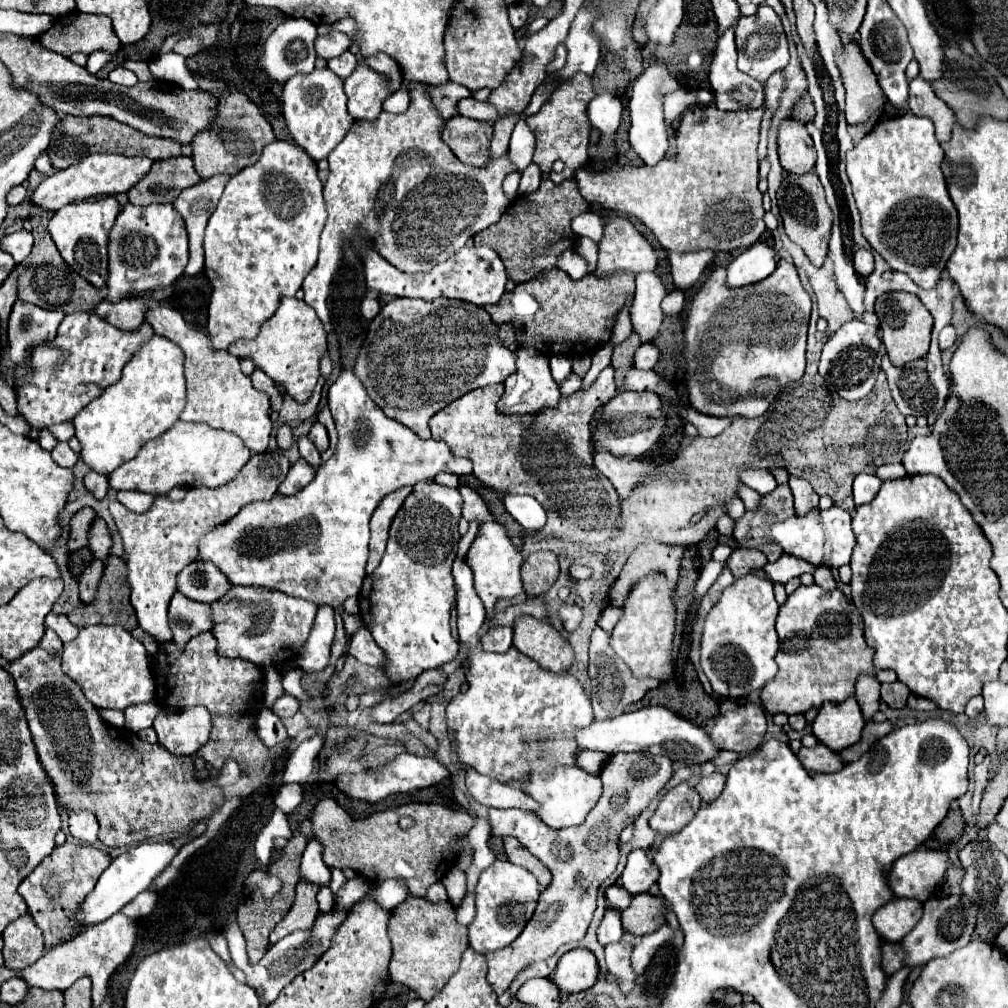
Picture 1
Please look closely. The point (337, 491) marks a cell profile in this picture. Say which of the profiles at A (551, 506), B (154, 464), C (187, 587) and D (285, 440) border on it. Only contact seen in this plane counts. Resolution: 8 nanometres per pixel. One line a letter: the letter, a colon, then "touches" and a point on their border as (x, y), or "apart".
A: touches (453, 453)
B: apart
C: touches (218, 569)
D: apart

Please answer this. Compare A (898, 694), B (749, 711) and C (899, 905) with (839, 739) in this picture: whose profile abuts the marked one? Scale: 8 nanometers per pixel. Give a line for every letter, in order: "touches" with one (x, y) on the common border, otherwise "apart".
A: apart
B: apart
C: apart

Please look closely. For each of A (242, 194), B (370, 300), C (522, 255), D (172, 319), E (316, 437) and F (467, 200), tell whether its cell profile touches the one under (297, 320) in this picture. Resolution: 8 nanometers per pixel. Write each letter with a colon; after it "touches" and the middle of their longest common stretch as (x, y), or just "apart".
A: touches (263, 323)
B: apart
C: apart
D: touches (232, 354)
E: apart
F: touches (316, 315)

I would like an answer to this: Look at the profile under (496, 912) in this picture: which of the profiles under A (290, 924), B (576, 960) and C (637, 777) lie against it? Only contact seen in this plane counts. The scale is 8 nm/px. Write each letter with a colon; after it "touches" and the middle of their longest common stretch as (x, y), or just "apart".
A: apart
B: apart
C: touches (521, 931)

